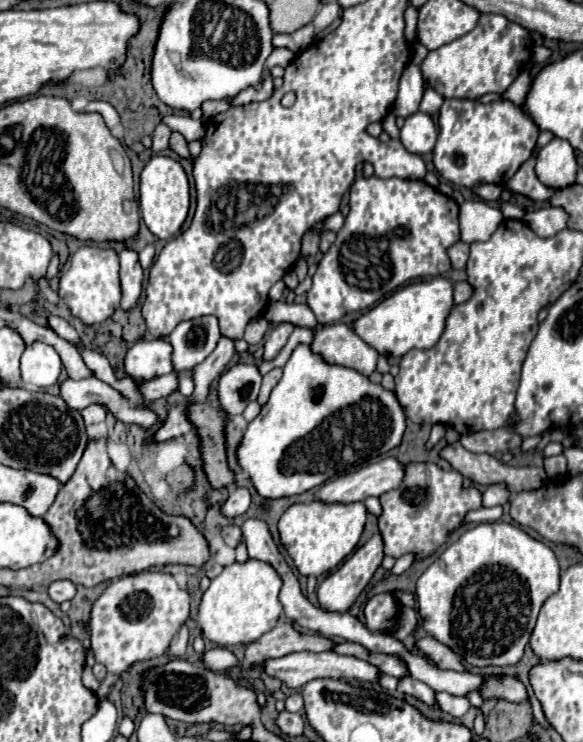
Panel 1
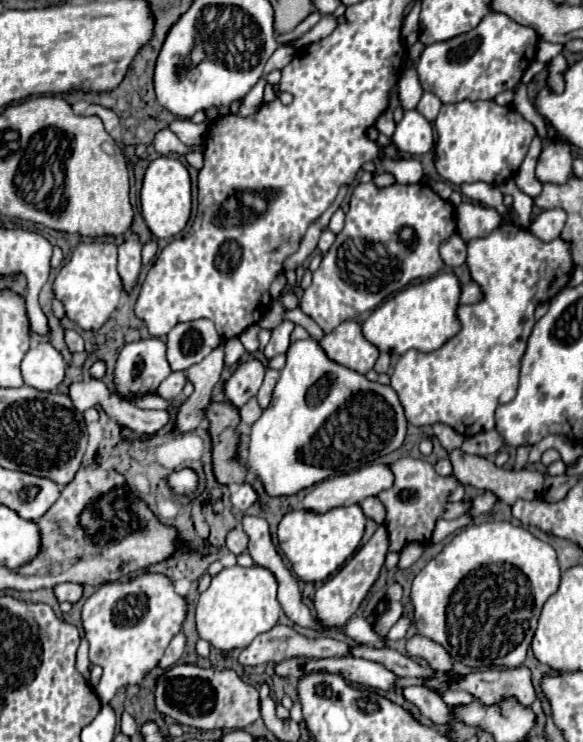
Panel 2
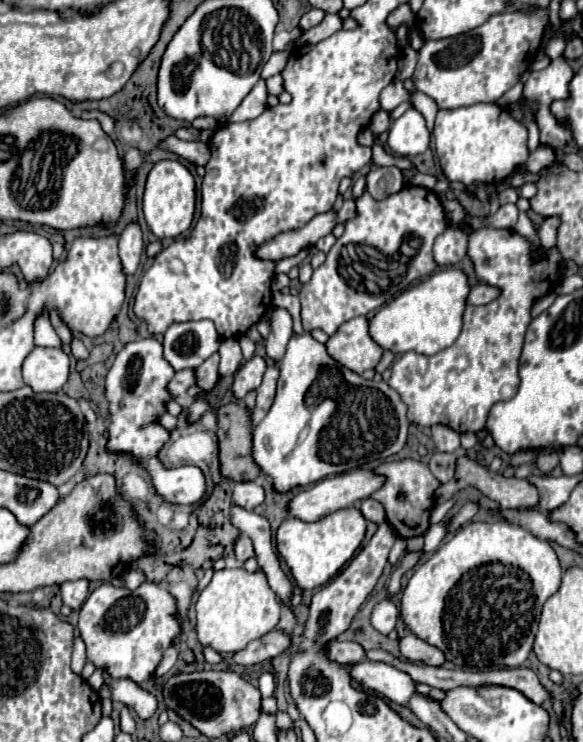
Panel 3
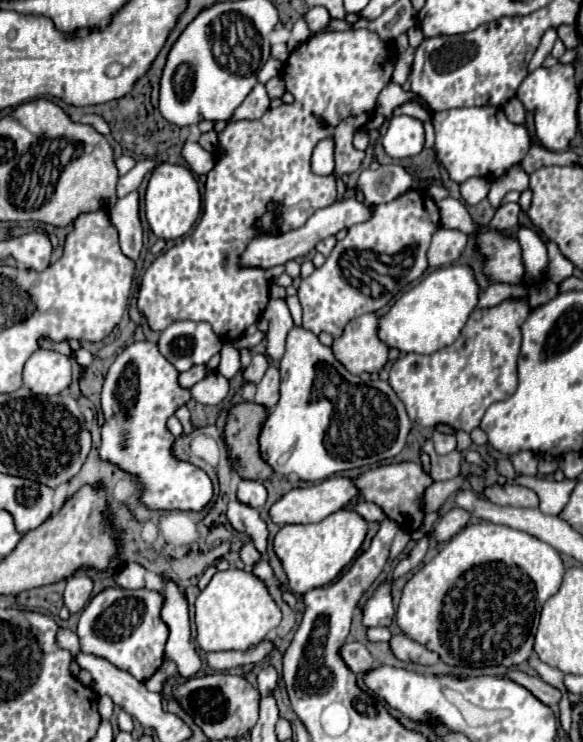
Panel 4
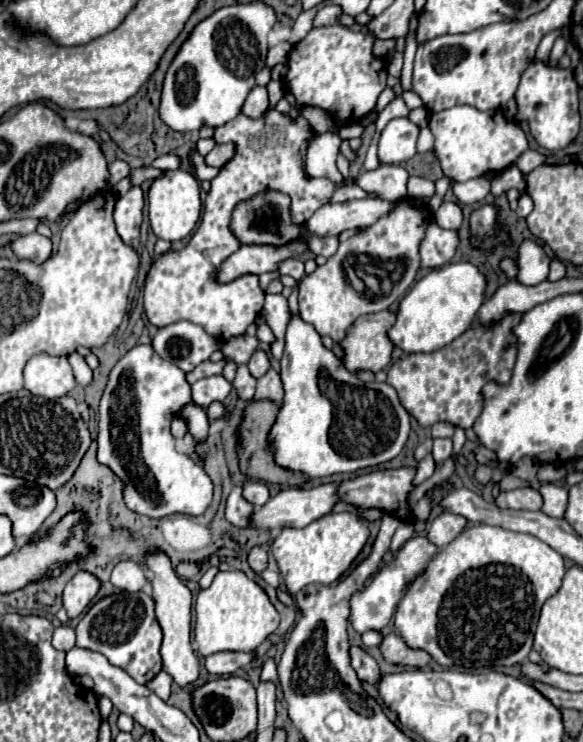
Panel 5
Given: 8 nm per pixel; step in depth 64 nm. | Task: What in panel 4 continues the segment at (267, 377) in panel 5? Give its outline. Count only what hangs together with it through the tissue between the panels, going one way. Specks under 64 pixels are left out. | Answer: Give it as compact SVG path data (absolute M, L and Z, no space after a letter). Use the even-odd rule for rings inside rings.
M270 366L262 378L262 382L258 384L258 392L256 392L256 398L254 402L264 406L268 412L272 406L276 406L278 402L278 384L280 384L280 374L278 374L278 368Z

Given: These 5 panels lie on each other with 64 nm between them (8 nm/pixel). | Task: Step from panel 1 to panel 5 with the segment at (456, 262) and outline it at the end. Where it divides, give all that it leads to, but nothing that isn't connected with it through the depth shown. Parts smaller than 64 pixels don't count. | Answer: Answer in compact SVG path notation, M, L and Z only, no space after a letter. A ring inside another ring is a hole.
M432 222L420 246L422 268L440 268L448 264L454 258L458 244L460 236L456 230L444 230L436 222Z

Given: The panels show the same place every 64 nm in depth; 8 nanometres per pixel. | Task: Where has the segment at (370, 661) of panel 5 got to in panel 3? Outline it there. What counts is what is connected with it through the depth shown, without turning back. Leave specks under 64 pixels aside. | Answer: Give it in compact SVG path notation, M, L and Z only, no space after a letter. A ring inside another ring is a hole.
M332 640L326 646L326 658L334 660L338 664L354 664L364 660L364 648L358 646L356 642L340 642L340 640Z

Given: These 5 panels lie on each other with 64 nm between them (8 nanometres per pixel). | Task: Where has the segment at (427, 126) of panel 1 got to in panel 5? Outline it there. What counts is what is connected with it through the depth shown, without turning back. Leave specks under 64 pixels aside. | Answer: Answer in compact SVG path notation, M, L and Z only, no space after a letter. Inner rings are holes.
M408 118L390 120L382 130L382 136L378 142L380 166L400 164L404 160L410 160L416 154L418 134L420 134L420 128Z

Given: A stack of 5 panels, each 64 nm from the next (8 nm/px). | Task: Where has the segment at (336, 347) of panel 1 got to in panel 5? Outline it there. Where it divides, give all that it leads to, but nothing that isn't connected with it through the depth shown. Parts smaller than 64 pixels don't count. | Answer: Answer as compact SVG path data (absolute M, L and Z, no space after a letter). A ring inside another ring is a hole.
M374 312L360 316L338 346L344 352L344 366L348 372L356 374L360 370L378 372L388 366L392 354L392 342L386 332L394 324L394 312Z

